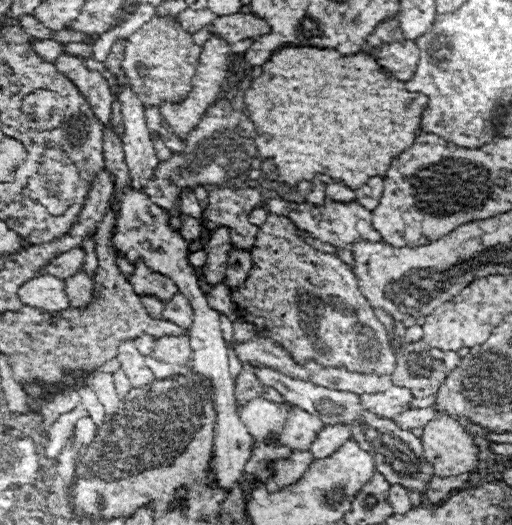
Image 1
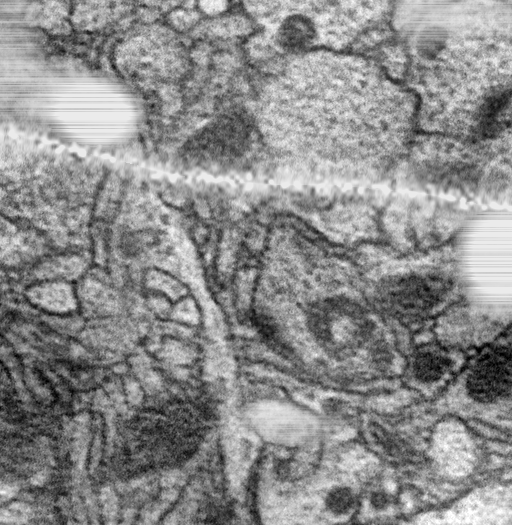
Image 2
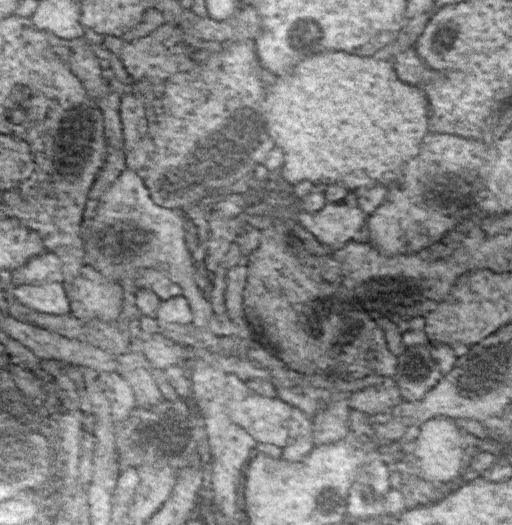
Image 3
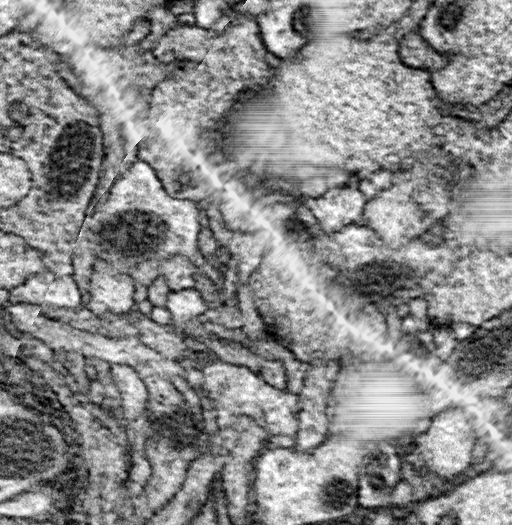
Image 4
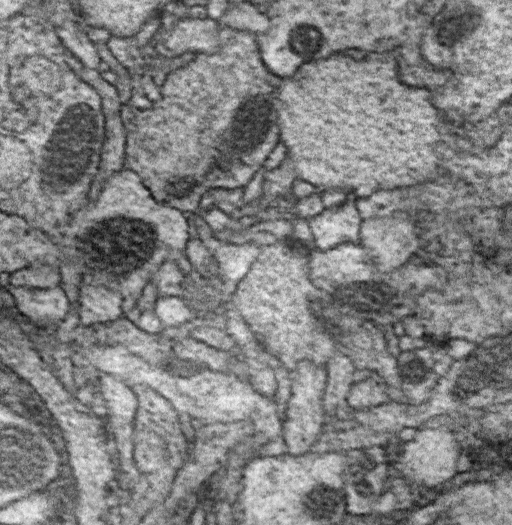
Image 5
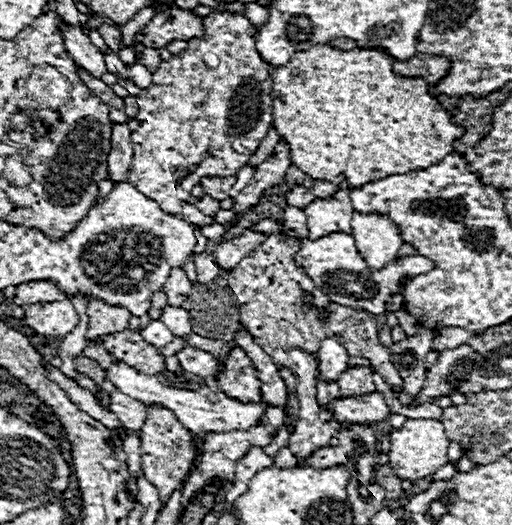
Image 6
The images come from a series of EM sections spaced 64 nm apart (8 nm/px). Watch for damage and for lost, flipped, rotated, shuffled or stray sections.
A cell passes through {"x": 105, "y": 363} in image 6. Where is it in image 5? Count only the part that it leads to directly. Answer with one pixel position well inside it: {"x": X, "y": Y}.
{"x": 81, "y": 334}

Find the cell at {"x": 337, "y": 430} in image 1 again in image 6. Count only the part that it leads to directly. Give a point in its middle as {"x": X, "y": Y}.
{"x": 333, "y": 358}

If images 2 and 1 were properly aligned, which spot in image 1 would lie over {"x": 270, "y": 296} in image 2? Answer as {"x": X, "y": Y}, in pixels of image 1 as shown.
{"x": 260, "y": 295}

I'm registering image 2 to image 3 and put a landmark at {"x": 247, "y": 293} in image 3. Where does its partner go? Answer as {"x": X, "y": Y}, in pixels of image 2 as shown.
{"x": 257, "y": 294}

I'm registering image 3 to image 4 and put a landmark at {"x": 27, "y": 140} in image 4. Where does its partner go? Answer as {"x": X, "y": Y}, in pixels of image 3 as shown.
{"x": 29, "y": 122}

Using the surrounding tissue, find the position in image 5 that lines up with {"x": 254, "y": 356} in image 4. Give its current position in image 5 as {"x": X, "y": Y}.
{"x": 242, "y": 364}

